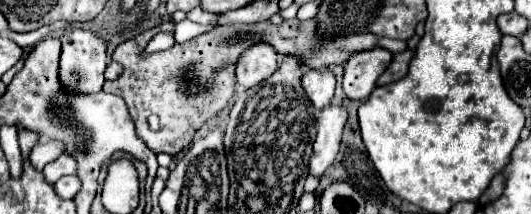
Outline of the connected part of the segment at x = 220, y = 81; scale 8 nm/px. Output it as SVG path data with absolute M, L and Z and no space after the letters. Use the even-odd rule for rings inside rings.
M283 20L283 24L275 26L271 22L257 22L257 24L227 24L217 26L189 42L175 44L165 52L155 52L149 56L141 56L147 42L167 30L169 22L163 22L151 30L135 34L133 38L121 42L115 52L113 60L123 64L123 74L117 80L107 80L103 90L111 94L119 94L129 114L135 122L137 136L153 150L153 152L167 152L171 156L179 154L193 142L193 134L213 118L233 96L233 68L237 64L239 54L249 48L251 44L259 44L261 40L271 44L277 52L311 52L315 40L315 20L299 22ZM149 116L157 116L161 120L159 130L149 128Z

